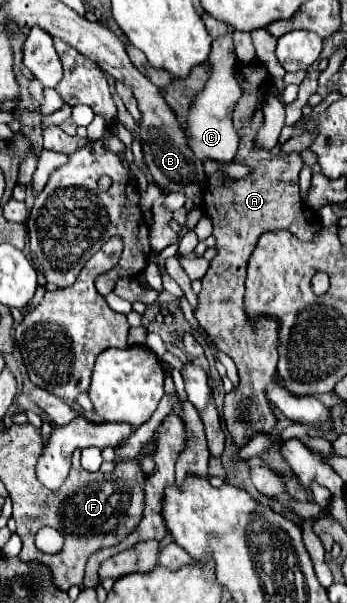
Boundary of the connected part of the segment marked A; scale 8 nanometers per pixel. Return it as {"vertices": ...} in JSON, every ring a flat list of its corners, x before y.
{"vertices":[[252,63,246,67,238,67,238,81,244,87,244,95,236,105,238,121,234,123,240,135,240,149,236,155,236,163,250,165,254,171,240,181,234,181,226,175,220,175,220,169,226,163,204,163,208,173,208,185,216,189,206,189,208,205,206,213,214,221,214,237,216,237,216,257,202,279,202,291,198,295,198,307,194,315,204,331,210,335,214,345,232,357,240,375,240,387,226,393,224,397,224,421,234,437,236,445,242,447,250,437,258,433,268,433,276,425,274,413,270,409,270,401,264,395,266,385,272,381,278,363,278,327,276,317,258,317,250,319,244,307,244,281,246,281,246,265,258,243,258,237,270,229,288,229,298,239,314,239,316,229,320,227,320,219,312,213,298,195,298,173,302,169,302,159,298,153,292,155,272,155,270,151,254,147,254,135,262,127,262,103,266,99,266,91,270,89,268,71,260,63]]}

